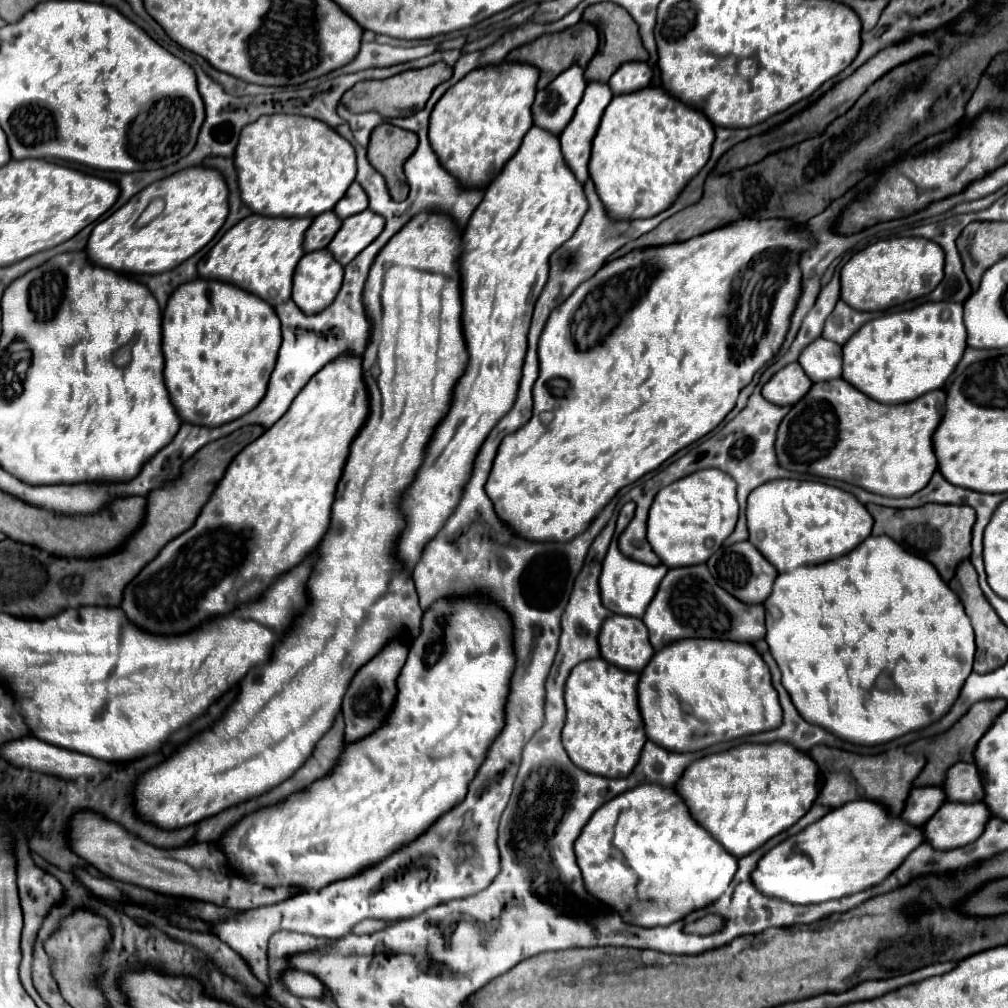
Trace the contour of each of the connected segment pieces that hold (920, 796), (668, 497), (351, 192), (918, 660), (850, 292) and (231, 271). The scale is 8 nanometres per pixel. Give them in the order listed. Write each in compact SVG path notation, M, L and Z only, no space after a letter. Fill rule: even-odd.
M937 786L913 788L909 792L901 818L911 826L921 826L921 824L925 824L925 820L929 820L929 816L933 816L937 812L937 808L943 804L943 800L945 800L945 796L941 796L941 788L937 788Z
M705 468L657 492L648 514L647 541L667 568L703 564L733 532L737 514L735 480L717 468Z
M353 182L353 184L349 186L347 194L345 194L343 200L335 206L333 212L335 212L341 220L345 220L345 218L349 218L349 216L353 216L353 214L359 214L359 212L367 210L367 204L369 204L369 198L367 198L365 190L363 190L357 182Z
M869 536L865 542L861 542L855 550L849 554L823 562L813 566L799 566L793 572L779 574L773 584L773 592L763 602L767 612L767 644L771 648L771 656L775 658L781 676L783 686L789 692L795 708L809 720L809 724L817 724L825 728L827 732L835 734L841 740L847 740L851 744L859 746L877 746L891 742L899 736L905 736L907 732L915 732L921 728L927 728L935 722L939 722L949 708L955 704L963 682L971 674L973 668L973 656L975 656L975 636L973 628L969 624L969 616L965 616L965 610L961 608L961 600L957 594L941 580L935 566L931 562L925 562L909 552L905 552L897 542L893 542L889 536Z
M891 238L879 240L857 254L841 270L841 300L855 310L887 310L899 302L929 294L943 280L945 252L927 238Z
M251 214L229 228L221 240L199 260L197 270L205 280L221 280L247 290L271 306L291 298L291 278L303 252L303 234L311 220L305 218L267 218Z

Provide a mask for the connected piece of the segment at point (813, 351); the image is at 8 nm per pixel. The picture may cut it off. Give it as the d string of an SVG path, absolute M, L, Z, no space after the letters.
M817 338L815 342L811 342L801 352L799 362L801 362L805 374L813 382L835 380L835 378L841 378L841 374L843 374L841 346L831 340L825 340L825 338Z

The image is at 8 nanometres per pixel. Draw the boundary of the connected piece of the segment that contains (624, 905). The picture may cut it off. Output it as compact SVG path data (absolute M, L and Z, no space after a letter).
M641 784L609 800L609 804L603 804L575 840L575 856L585 888L591 892L591 896L613 908L625 924L645 928L659 924L667 926L685 918L693 910L713 904L727 890L737 872L737 858L729 856L729 852L723 852L715 840L709 840L709 836L705 836L705 832L693 824L693 818L689 812L685 812L677 792L657 784Z

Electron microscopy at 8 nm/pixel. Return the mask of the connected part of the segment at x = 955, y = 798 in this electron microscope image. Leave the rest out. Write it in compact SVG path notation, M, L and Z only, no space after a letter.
M959 762L947 770L943 792L947 796L947 802L963 802L973 804L983 798L983 786L975 764Z

